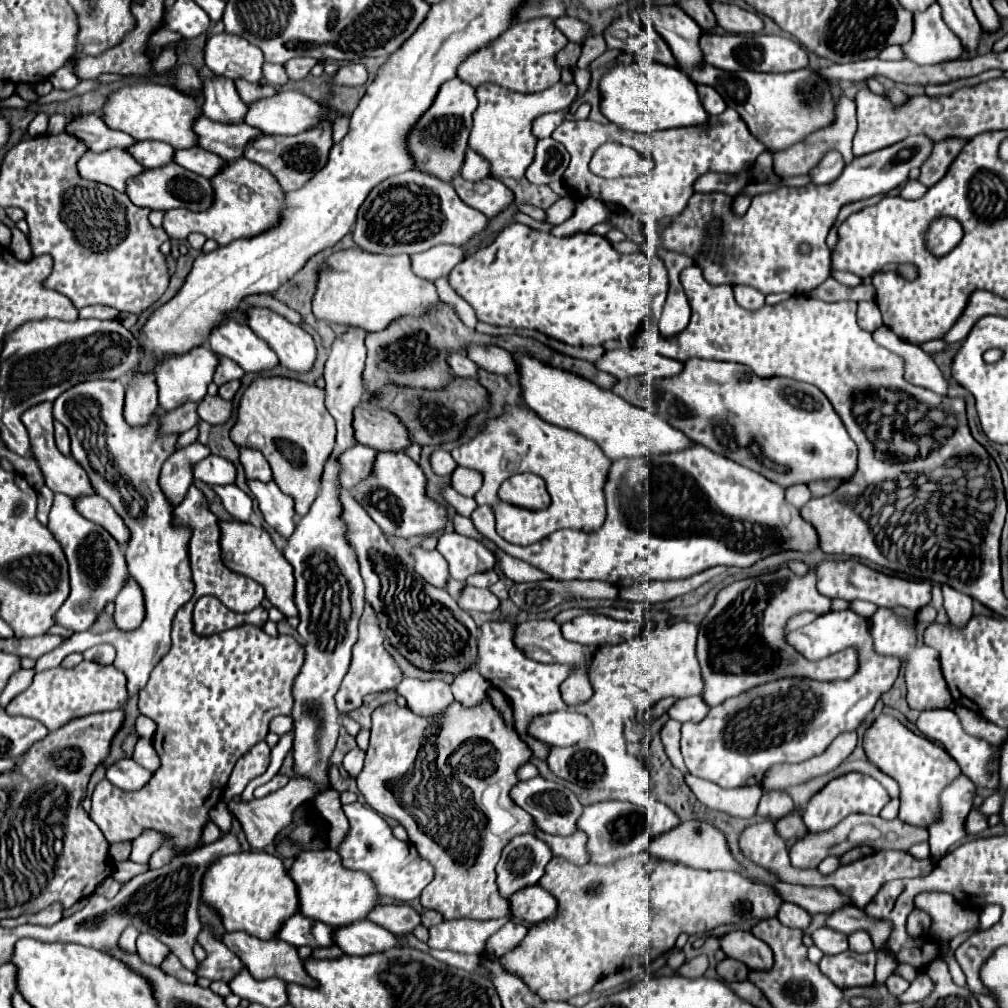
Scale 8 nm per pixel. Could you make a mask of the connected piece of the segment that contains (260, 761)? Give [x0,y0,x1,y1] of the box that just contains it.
[223,742,271,802]

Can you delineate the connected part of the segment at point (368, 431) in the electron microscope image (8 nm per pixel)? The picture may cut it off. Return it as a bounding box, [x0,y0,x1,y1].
[355,404,411,452]

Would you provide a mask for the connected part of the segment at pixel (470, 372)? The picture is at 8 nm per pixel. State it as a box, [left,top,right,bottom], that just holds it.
[449,354,479,380]

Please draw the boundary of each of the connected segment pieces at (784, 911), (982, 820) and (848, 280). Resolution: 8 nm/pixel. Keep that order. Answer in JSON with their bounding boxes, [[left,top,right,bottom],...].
[[777,902,811,930],[965,812,987,834],[831,270,861,284]]

